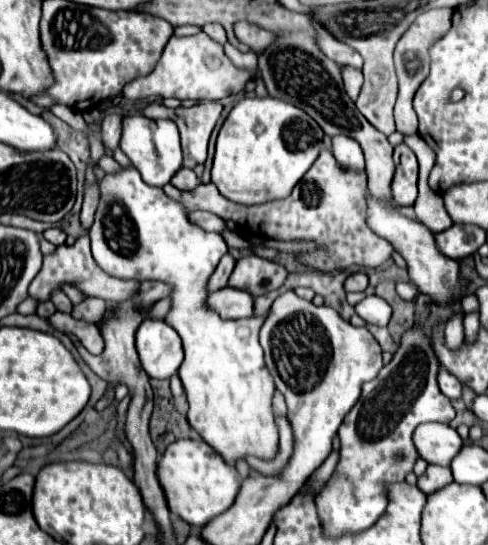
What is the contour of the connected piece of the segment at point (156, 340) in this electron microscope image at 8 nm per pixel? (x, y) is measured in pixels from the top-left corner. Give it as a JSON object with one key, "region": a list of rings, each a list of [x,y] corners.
{"region":[[[142,320],[136,332],[136,350],[144,372],[156,380],[176,374],[184,360],[180,336],[164,320]]]}

